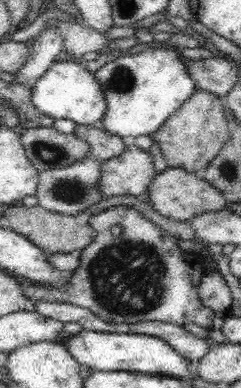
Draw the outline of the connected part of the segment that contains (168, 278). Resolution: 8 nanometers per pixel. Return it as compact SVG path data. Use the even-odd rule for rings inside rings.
M113 206L96 214L91 214L88 225L95 231L95 238L91 244L77 252L79 266L67 274L67 286L53 287L44 285L44 295L41 301L67 302L86 308L95 313L101 320L113 324L133 324L136 322L167 322L174 325L193 322L201 328L211 329L216 314L201 304L197 292L199 278L205 274L203 268L189 267L189 260L193 254L182 251L178 243L168 231L161 229L141 213L127 206ZM113 226L120 227L118 236L111 233Z

